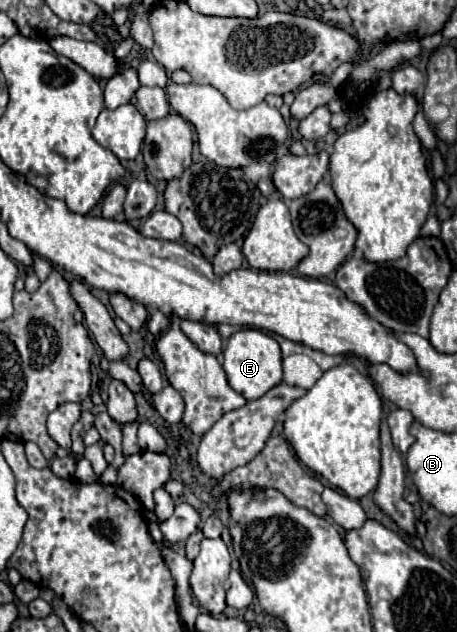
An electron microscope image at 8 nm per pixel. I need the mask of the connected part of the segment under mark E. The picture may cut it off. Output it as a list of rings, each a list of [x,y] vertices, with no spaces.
[[[243,329],[233,333],[227,339],[227,345],[223,349],[223,369],[227,373],[229,385],[241,393],[247,401],[259,399],[265,395],[271,387],[275,387],[281,379],[281,349],[273,337],[269,337],[263,331],[257,329]]]

